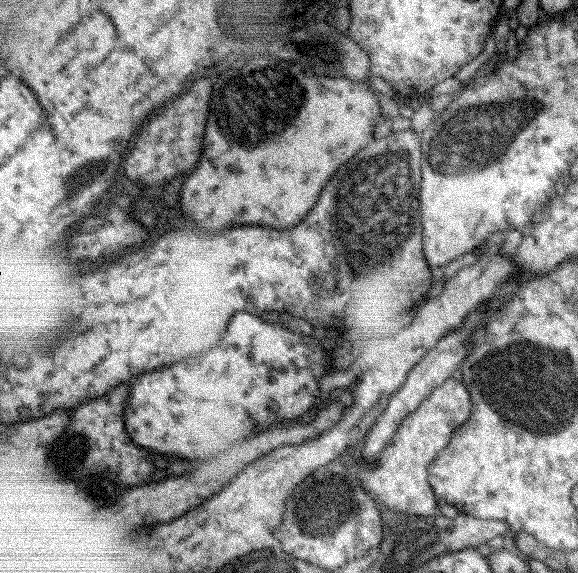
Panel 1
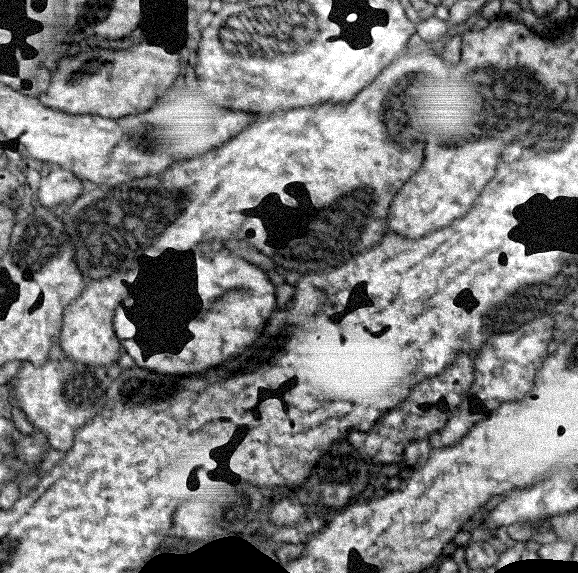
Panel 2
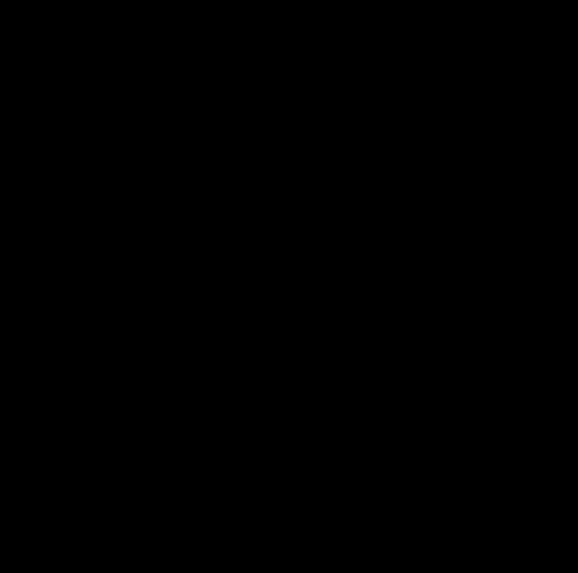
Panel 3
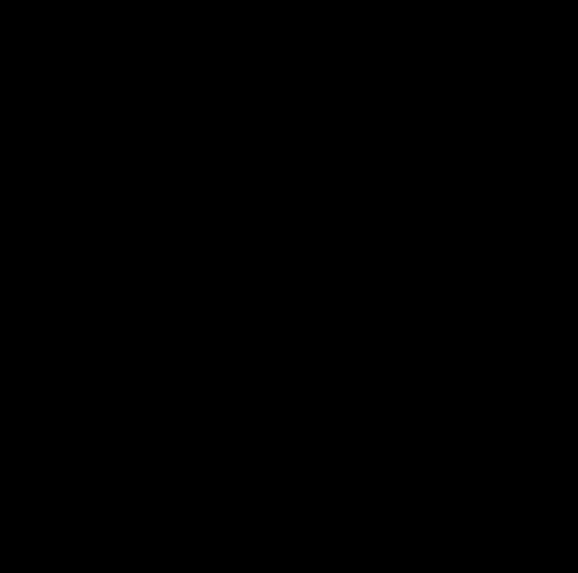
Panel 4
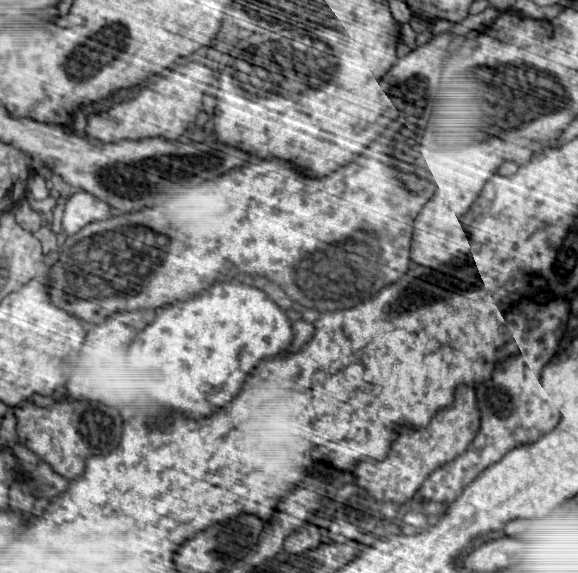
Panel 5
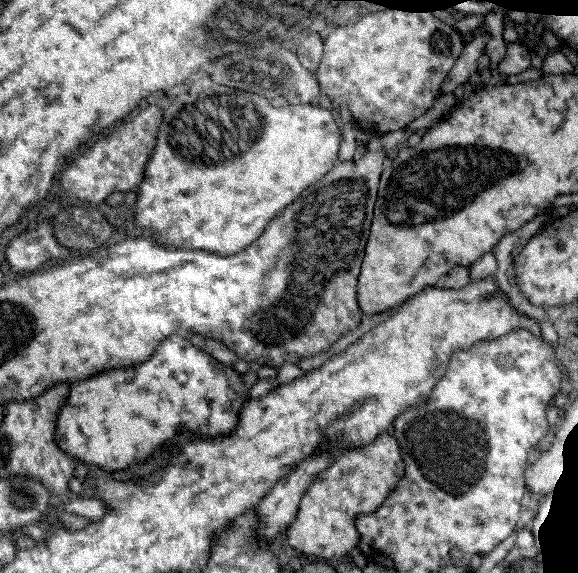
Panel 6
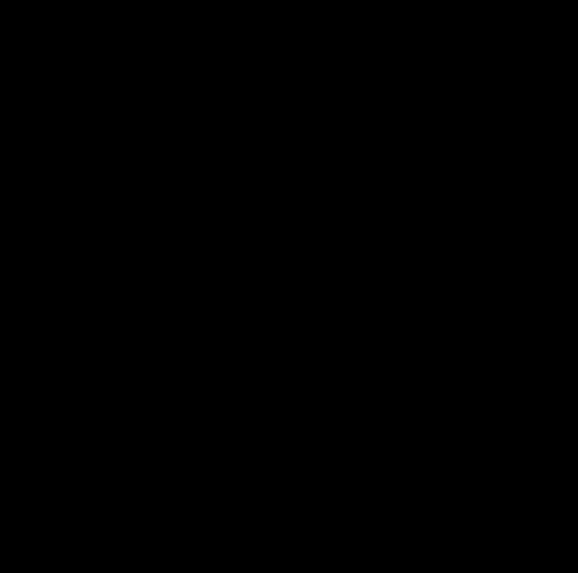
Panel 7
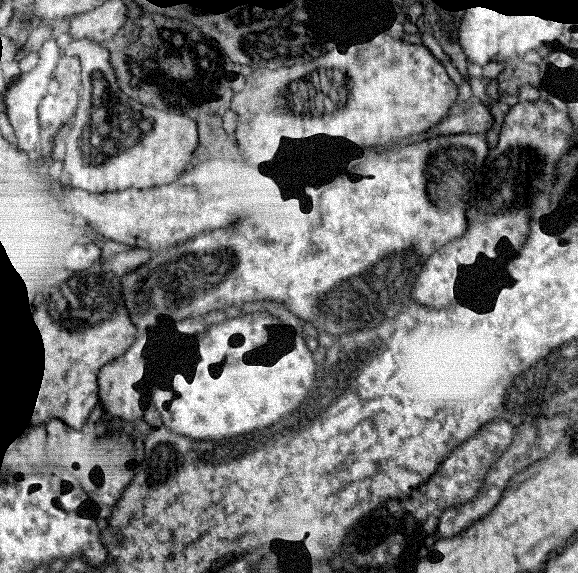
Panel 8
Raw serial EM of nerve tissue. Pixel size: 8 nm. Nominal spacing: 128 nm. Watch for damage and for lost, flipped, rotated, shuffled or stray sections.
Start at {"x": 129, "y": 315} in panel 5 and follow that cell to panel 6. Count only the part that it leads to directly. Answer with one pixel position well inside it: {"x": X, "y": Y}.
{"x": 25, "y": 445}

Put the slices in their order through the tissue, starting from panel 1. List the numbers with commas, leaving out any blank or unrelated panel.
1, 6, 5, 2, 8

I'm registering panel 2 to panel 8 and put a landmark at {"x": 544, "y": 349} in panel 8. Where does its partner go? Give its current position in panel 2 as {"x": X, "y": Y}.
{"x": 511, "y": 279}

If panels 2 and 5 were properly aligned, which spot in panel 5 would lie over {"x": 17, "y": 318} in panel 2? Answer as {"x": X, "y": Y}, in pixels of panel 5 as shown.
{"x": 33, "y": 345}

